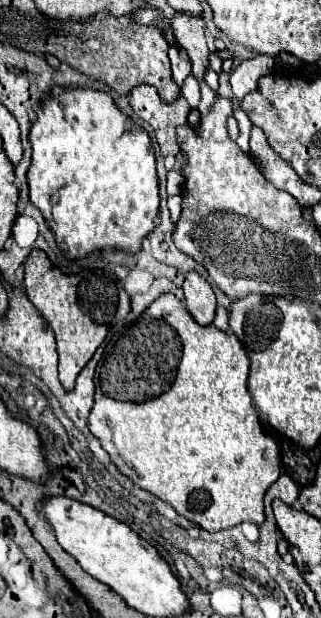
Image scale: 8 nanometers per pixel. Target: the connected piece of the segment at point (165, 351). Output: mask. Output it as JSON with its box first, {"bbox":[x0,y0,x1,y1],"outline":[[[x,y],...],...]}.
{"bbox":[88,293,284,531],"outline":[[[166,293],[166,295],[158,297],[134,323],[124,327],[124,331],[118,335],[118,339],[110,341],[100,355],[102,355],[100,363],[96,365],[96,401],[94,401],[92,413],[88,417],[88,427],[90,427],[92,435],[98,437],[100,443],[106,447],[108,455],[118,465],[118,469],[122,473],[126,473],[138,487],[164,499],[182,517],[198,523],[206,531],[222,531],[222,529],[230,529],[240,523],[254,523],[254,525],[264,523],[264,519],[266,519],[264,503],[262,503],[264,493],[268,491],[270,485],[274,485],[278,481],[278,477],[282,475],[284,469],[282,469],[282,461],[280,461],[280,447],[278,447],[276,439],[270,433],[266,433],[266,429],[262,429],[258,411],[254,409],[250,393],[246,391],[250,359],[248,359],[242,343],[238,341],[238,337],[232,331],[220,331],[214,325],[200,327],[194,321],[194,317],[188,313],[184,303],[176,295]]]}

